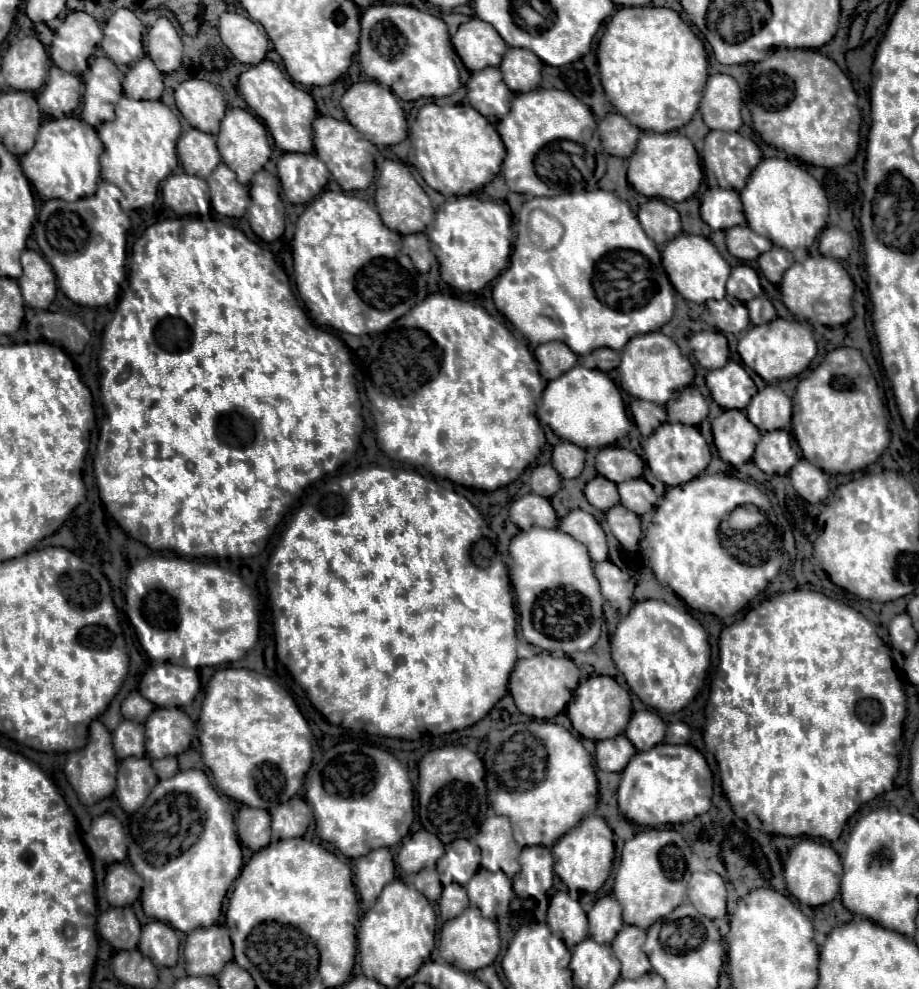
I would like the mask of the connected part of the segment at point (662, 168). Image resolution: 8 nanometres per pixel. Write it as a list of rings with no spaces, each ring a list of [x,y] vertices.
[[[643,132],[637,142],[635,154],[629,158],[627,178],[631,186],[647,198],[683,202],[699,190],[699,184],[703,180],[703,170],[701,170],[699,154],[687,136],[679,132],[671,132],[671,134]]]

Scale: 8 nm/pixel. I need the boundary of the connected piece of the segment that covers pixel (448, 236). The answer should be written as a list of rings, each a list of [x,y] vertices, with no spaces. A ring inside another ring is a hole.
[[[470,194],[447,200],[427,230],[431,248],[441,266],[441,278],[461,292],[485,288],[507,266],[511,254],[511,211],[499,200],[481,200]]]

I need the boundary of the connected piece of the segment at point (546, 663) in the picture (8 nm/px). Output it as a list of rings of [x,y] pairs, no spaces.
[[[541,652],[529,660],[519,660],[509,678],[509,692],[521,714],[539,720],[551,720],[565,710],[571,694],[579,682],[579,668],[569,658],[555,658]]]

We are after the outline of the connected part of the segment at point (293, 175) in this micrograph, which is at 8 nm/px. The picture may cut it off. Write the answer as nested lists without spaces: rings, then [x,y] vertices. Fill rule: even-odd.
[[[283,154],[277,162],[282,192],[292,204],[307,204],[329,180],[327,166],[315,154]]]

